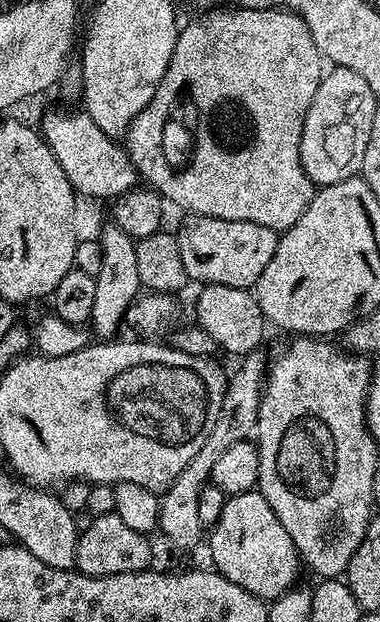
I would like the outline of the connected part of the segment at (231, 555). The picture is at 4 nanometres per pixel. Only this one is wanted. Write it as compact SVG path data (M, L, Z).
M258 489L244 494L230 495L221 516L210 527L211 562L225 580L245 588L253 596L264 600L281 597L296 585L295 578L301 571L299 550L293 544L289 532L277 520L277 512L269 508L269 500Z

